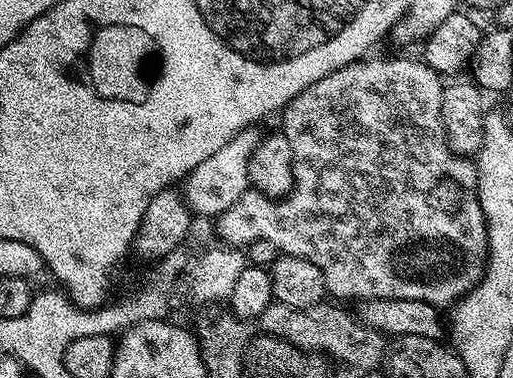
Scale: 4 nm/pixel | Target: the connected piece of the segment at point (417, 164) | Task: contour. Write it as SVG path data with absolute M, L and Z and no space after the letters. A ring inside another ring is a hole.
M385 58L381 62L367 62L368 60L356 60L349 66L343 67L341 70L334 70L329 76L325 76L319 82L315 82L305 92L301 92L281 111L281 119L283 118L283 127L281 133L287 138L289 148L292 149L292 165L295 170L295 183L292 186L291 193L286 198L267 198L256 189L248 188L243 195L237 200L233 200L233 204L229 204L229 208L225 208L225 212L218 215L215 222L215 233L220 243L230 247L246 248L249 244L253 244L253 240L270 240L272 244L277 244L280 254L292 254L293 256L301 256L301 260L309 260L309 264L317 264L317 268L321 268L321 276L325 276L325 284L327 285L327 293L332 299L335 298L355 298L354 300L362 300L364 298L396 298L397 300L425 300L429 304L440 308L450 307L452 304L464 298L474 286L483 278L483 271L487 268L487 221L483 215L483 209L479 203L479 171L476 163L470 157L455 154L451 150L450 144L447 142L446 129L442 124L441 114L441 98L445 87L444 79L433 68L429 68L426 62L415 58ZM443 181L447 181L447 206L439 197L443 194Z

